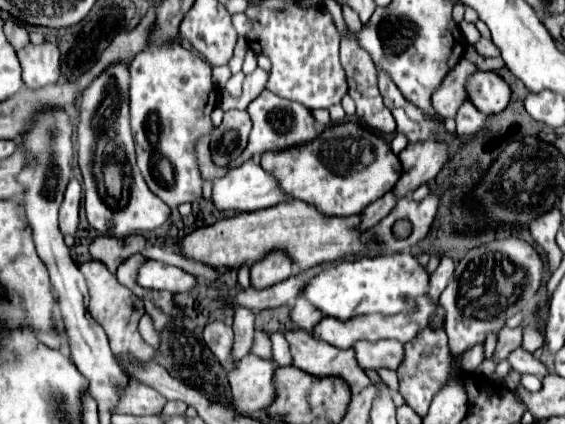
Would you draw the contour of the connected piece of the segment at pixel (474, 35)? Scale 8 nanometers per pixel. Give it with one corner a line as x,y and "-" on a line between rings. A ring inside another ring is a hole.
463,20
458,26
469,44
475,44
480,39
481,34
474,23

